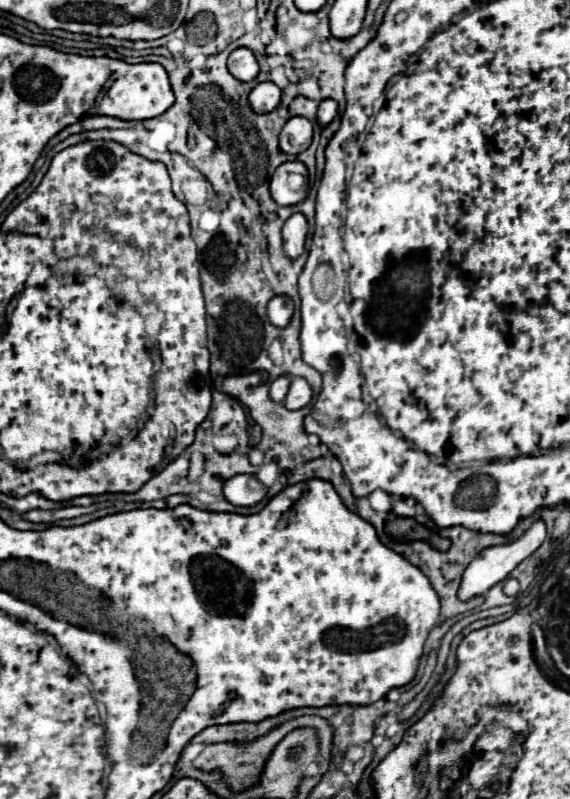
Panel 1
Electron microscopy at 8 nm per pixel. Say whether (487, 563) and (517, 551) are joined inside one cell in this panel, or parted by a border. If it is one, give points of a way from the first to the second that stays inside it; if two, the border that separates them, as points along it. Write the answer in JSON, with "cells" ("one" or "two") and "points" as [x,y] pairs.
{"cells":"one","points":[[502,555]]}

